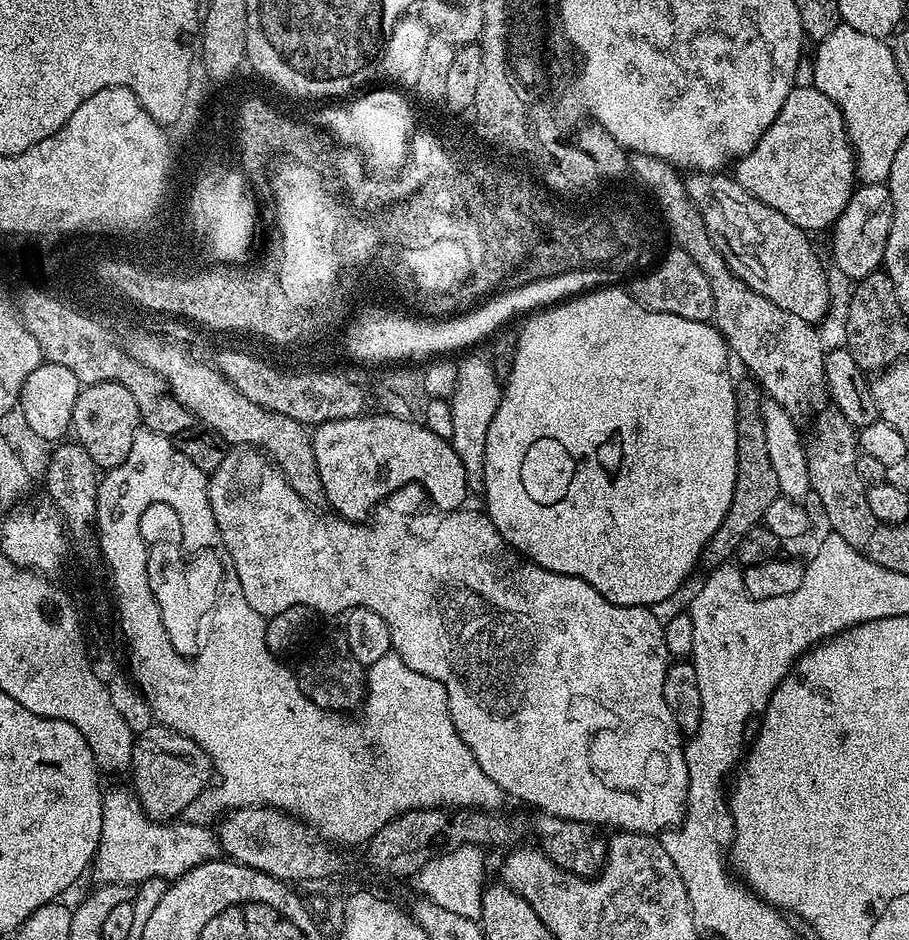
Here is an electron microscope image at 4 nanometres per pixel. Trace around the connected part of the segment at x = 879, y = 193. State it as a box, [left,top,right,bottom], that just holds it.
[831,183,892,282]

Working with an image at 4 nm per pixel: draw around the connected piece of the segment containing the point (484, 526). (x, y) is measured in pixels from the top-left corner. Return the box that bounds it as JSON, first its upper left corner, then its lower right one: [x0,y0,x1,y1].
[208,446,688,834]

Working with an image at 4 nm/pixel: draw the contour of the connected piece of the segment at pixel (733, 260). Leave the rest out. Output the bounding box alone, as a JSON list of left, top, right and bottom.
[684,172,828,326]

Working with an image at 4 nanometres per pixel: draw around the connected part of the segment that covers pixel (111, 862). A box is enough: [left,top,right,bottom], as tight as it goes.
[94,788,220,886]

